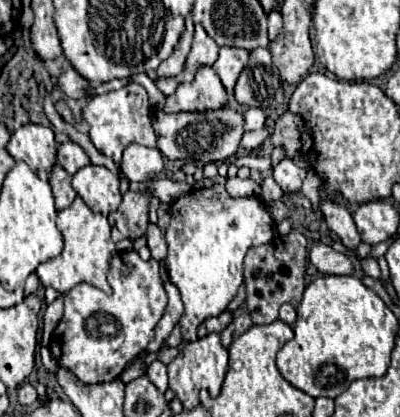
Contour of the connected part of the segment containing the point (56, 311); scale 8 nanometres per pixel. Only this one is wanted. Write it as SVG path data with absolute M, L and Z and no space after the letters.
M57 297L51 305L47 305L45 309L45 317L43 317L43 345L47 345L49 341L49 335L53 333L53 329L57 327L57 321L61 321L61 313L65 311L65 305L63 305L63 297Z

